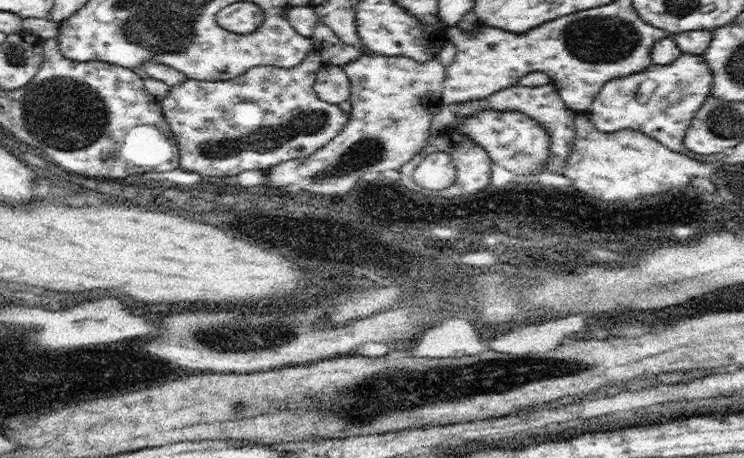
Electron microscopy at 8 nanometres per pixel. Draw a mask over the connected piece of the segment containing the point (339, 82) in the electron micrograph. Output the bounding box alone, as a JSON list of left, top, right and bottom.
[313,63,351,104]

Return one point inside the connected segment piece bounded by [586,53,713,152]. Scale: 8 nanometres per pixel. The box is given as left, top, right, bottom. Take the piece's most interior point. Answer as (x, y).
(661, 101)

